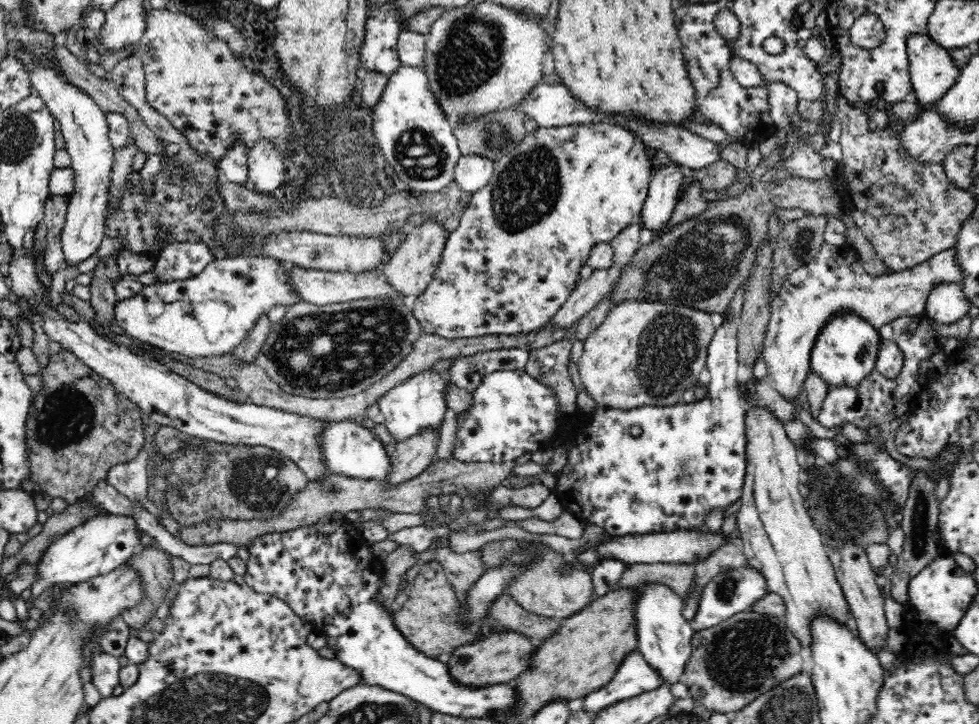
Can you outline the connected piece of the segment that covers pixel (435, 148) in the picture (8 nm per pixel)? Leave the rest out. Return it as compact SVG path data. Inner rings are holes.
M401 64L392 72L379 104L376 104L373 109L373 134L384 159L392 165L398 178L406 183L409 189L436 192L454 181L454 170L463 154L459 149L458 140L453 134L449 118L441 111L440 104L430 91L424 69Z

